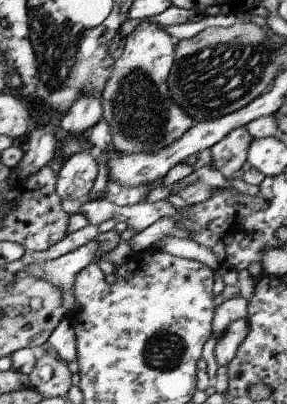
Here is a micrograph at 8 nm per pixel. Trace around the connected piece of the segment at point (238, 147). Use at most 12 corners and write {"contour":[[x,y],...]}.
{"contour":[[230,130],[210,149],[211,165],[226,180],[242,179],[251,137]]}

